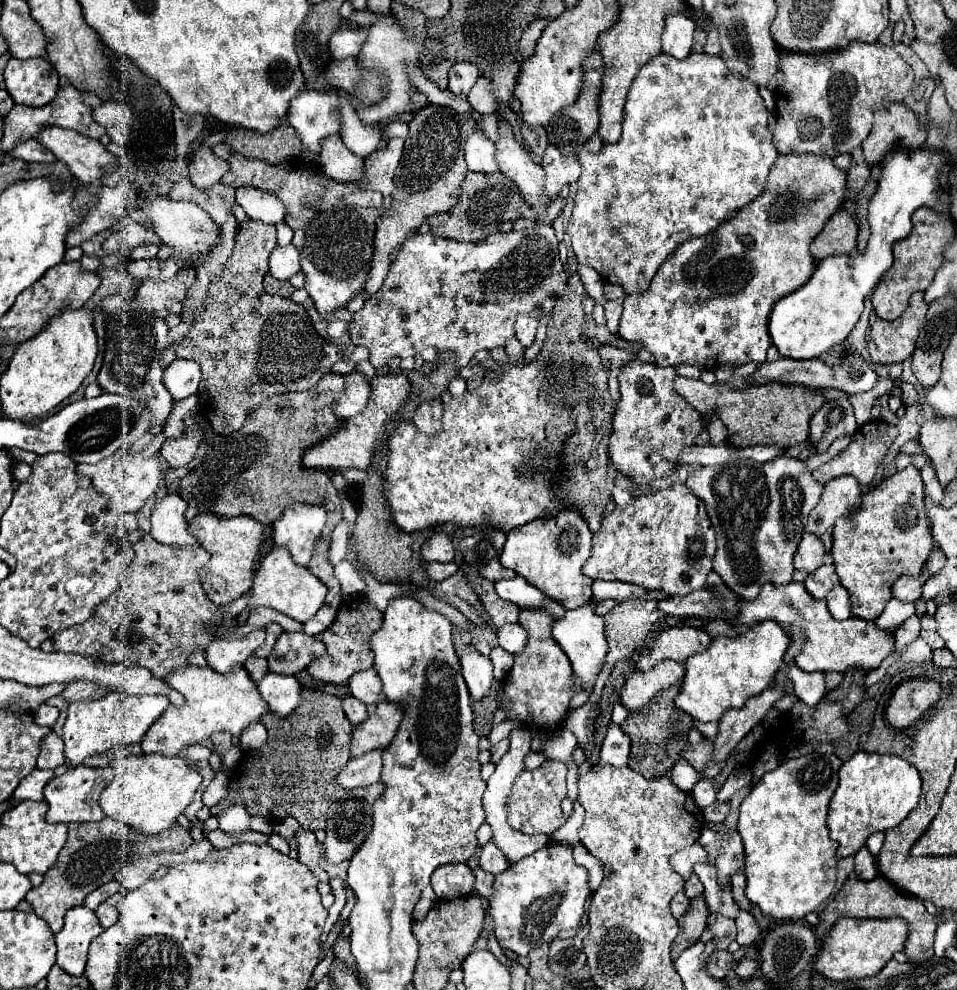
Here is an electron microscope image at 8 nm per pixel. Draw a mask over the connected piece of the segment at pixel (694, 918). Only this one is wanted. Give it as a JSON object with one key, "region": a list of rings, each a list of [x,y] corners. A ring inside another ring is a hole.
{"region":[[[703,895],[691,899],[689,911],[679,919],[679,935],[675,937],[673,951],[671,951],[673,959],[677,959],[677,955],[681,951],[685,951],[687,947],[691,947],[693,943],[699,941],[701,933],[707,927],[707,917],[709,917],[709,909],[707,909]]]}

